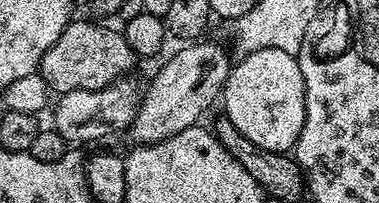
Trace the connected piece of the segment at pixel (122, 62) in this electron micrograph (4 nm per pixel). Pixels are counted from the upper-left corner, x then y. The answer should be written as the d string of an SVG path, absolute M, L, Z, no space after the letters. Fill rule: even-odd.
M72 19L67 29L45 50L37 72L43 76L50 91L62 94L69 90L101 90L104 84L124 79L137 63L135 52L123 37L122 31L106 28L103 24L90 24L87 20Z

